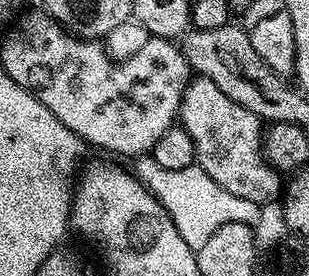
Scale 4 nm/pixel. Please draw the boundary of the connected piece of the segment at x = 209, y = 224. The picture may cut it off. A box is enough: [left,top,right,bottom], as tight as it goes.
[134,157,261,249]

